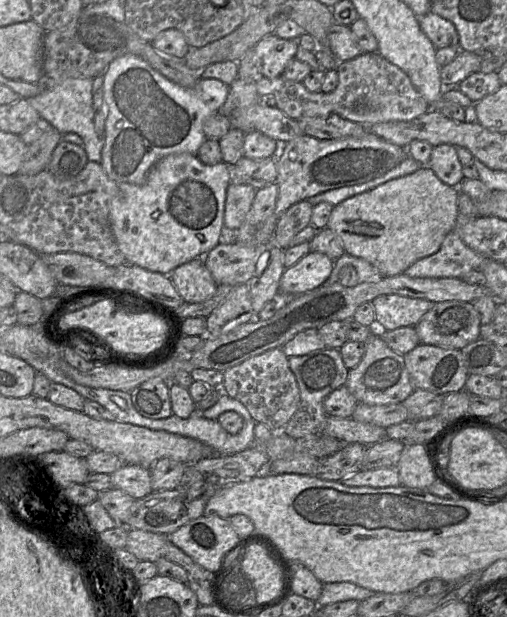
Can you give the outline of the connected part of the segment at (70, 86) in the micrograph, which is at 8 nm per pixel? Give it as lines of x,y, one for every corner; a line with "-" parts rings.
64,78
53,80
44,86
38,95
27,99
28,103
61,134
73,132
83,140
83,148
89,161
101,161
101,152
104,145
103,136
95,130
94,111
92,106
92,79
90,78

